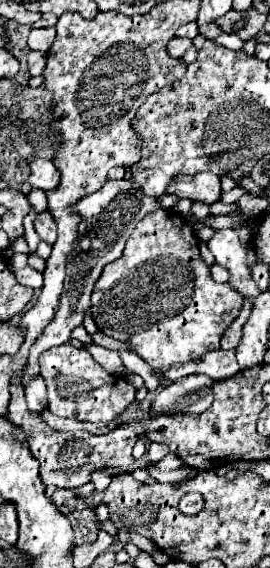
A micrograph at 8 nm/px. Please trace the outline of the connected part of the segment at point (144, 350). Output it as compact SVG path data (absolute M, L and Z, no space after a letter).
M156 210L140 220L126 242L122 258L104 268L92 292L92 318L100 332L130 344L154 372L164 372L172 364L184 364L204 352L218 350L224 330L238 318L240 310L242 296L228 284L212 280L210 266L200 256L194 226L174 210Z

